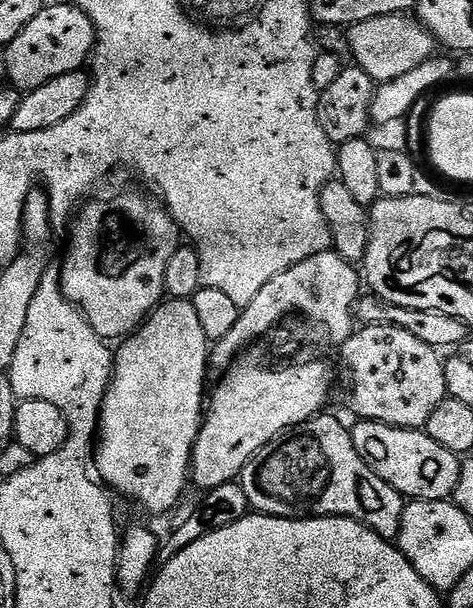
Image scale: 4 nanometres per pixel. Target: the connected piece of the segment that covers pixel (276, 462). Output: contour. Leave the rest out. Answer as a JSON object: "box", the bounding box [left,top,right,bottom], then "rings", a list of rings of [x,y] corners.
{"box":[241,416,405,542],"rings":[[[327,416],[310,417],[305,423],[289,427],[248,459],[241,474],[248,506],[266,517],[352,517],[354,521],[368,525],[386,541],[394,542],[401,527],[405,504],[403,494],[389,487],[389,483],[385,483],[385,479],[374,473],[365,459],[357,455],[350,428],[346,424],[343,426],[337,418]]]}

